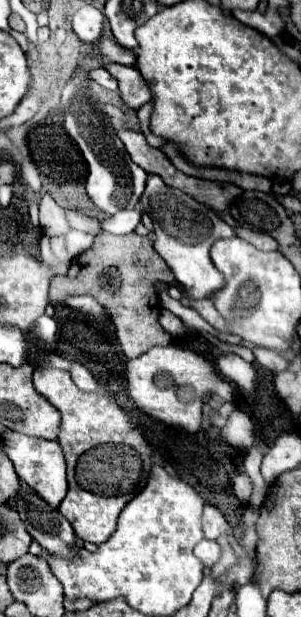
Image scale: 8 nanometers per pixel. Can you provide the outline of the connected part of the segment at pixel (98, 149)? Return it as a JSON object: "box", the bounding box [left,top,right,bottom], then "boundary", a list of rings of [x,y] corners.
{"box":[61,37,147,213],"boundary":[[[105,37],[95,47],[95,53],[97,53],[97,57],[89,57],[75,71],[75,77],[71,77],[63,89],[63,97],[61,97],[61,103],[65,107],[65,123],[63,125],[65,125],[65,131],[69,133],[69,137],[81,149],[83,159],[87,163],[87,193],[89,193],[91,201],[105,213],[117,213],[119,209],[133,209],[137,205],[137,201],[145,189],[147,173],[131,161],[123,143],[115,135],[111,119],[99,109],[101,105],[87,83],[89,81],[87,71],[93,67],[103,67],[109,61],[115,61],[121,65],[131,65],[135,61],[135,53],[115,45],[111,39],[105,39]]]}

